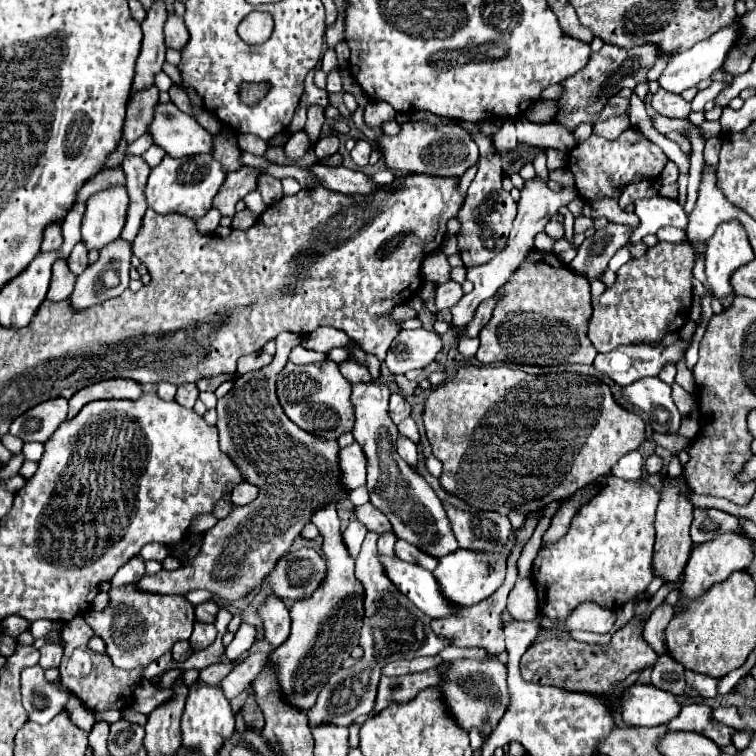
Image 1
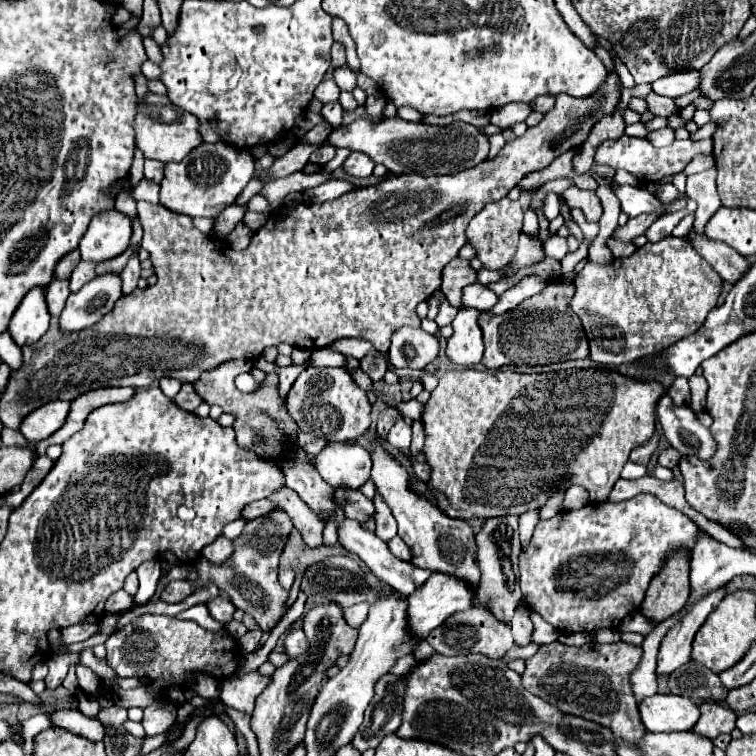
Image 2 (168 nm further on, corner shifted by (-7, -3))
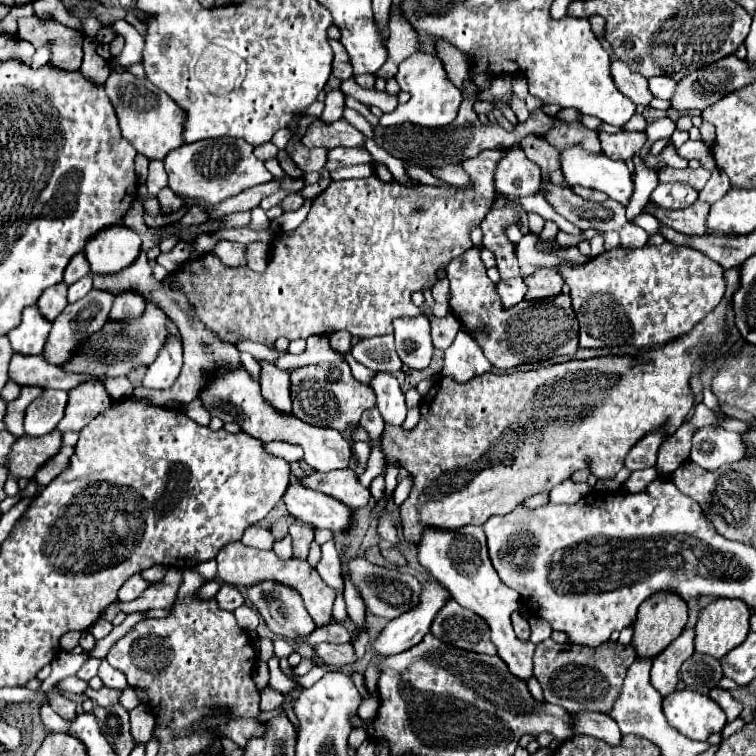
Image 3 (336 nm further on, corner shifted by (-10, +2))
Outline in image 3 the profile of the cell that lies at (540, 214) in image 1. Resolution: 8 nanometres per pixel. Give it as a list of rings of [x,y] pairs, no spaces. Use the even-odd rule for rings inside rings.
[[[460,327],[454,343],[446,349],[442,375],[444,377],[454,377],[456,381],[464,383],[464,381],[468,381],[476,375],[488,373],[490,369],[492,369],[492,365],[482,355],[482,349],[474,341],[474,337],[470,337],[468,329]]]

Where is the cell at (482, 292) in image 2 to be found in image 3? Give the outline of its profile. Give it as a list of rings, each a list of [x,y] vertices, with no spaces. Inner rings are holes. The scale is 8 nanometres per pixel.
[[[514,277],[510,281],[500,281],[496,283],[496,293],[502,301],[504,307],[510,307],[510,305],[516,305],[518,301],[524,299],[526,295],[526,285],[522,283],[522,277]]]

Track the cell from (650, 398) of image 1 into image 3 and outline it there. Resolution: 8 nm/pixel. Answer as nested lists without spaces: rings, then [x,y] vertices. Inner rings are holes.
[[[702,427],[694,431],[690,459],[702,469],[714,471],[724,463],[744,457],[744,441],[740,433],[724,431],[722,427]]]

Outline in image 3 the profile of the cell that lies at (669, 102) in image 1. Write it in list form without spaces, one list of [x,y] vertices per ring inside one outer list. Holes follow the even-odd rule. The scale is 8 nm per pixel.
[[[620,59],[612,61],[612,77],[614,77],[614,83],[618,85],[618,89],[622,89],[622,93],[626,93],[626,97],[630,97],[636,105],[648,107],[650,101],[654,99],[654,95],[650,93],[650,87],[648,87],[648,79],[638,73],[630,73],[628,65],[622,63]]]

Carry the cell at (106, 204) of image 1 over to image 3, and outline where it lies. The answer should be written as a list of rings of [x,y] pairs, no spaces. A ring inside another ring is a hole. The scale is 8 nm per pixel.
[[[112,225],[100,229],[84,249],[92,273],[118,273],[134,261],[140,253],[140,237],[126,225]]]

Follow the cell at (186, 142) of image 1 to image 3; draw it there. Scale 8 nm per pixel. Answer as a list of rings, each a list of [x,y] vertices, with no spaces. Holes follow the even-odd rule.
[[[112,73],[106,79],[106,93],[118,113],[122,137],[128,139],[138,153],[146,155],[148,159],[162,159],[170,149],[184,143],[186,113],[148,79],[138,79],[132,73]]]

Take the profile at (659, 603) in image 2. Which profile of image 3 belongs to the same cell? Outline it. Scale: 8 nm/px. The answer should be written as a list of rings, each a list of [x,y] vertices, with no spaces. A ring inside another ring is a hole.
[[[654,593],[650,595],[638,609],[638,617],[634,621],[634,639],[632,645],[636,647],[638,657],[656,657],[662,649],[666,649],[686,627],[688,609],[686,601],[676,593]]]

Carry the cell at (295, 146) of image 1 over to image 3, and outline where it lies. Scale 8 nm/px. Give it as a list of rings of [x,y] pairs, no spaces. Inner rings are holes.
[[[334,89],[334,91],[328,91],[326,93],[326,107],[324,107],[324,113],[322,113],[322,123],[334,123],[342,117],[342,111],[344,111],[344,93],[340,89]]]

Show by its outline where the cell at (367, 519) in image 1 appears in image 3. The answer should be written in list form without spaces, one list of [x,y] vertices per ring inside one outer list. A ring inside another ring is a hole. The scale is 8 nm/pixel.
[[[342,469],[334,473],[314,473],[302,480],[304,487],[310,487],[318,493],[330,495],[352,509],[366,507],[370,501],[370,491],[360,485],[358,475],[352,469]]]

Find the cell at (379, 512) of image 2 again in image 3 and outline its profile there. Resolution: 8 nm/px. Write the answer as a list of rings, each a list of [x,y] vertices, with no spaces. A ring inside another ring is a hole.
[[[378,475],[378,479],[370,485],[370,493],[376,499],[376,503],[380,503],[386,495],[386,487],[384,487],[384,475]]]

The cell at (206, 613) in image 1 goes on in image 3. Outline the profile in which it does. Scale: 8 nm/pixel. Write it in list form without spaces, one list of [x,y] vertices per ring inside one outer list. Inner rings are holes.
[[[222,585],[220,591],[216,593],[216,601],[220,605],[220,609],[224,611],[234,611],[236,607],[240,607],[244,603],[244,597],[242,593],[236,589],[236,587],[230,587],[230,585]]]

